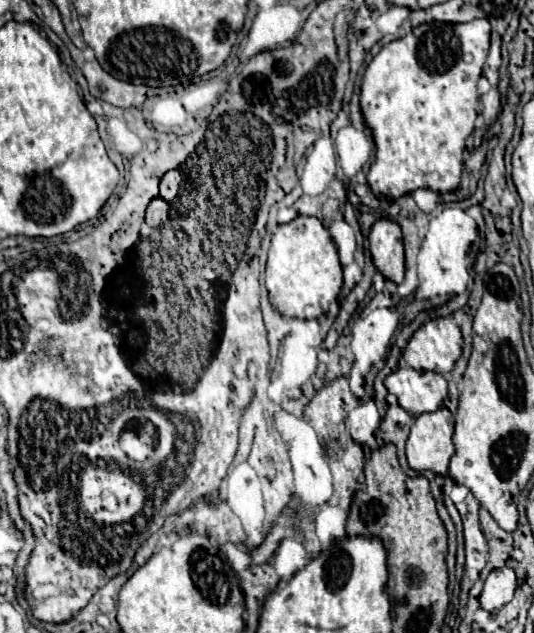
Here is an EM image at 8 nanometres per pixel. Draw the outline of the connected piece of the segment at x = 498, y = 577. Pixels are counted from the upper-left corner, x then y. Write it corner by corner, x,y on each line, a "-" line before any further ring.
502,567
502,569
494,569
486,583
484,589
480,593
480,607
488,613
498,611
500,607
504,607
506,603
512,601
516,591
516,573
510,567

